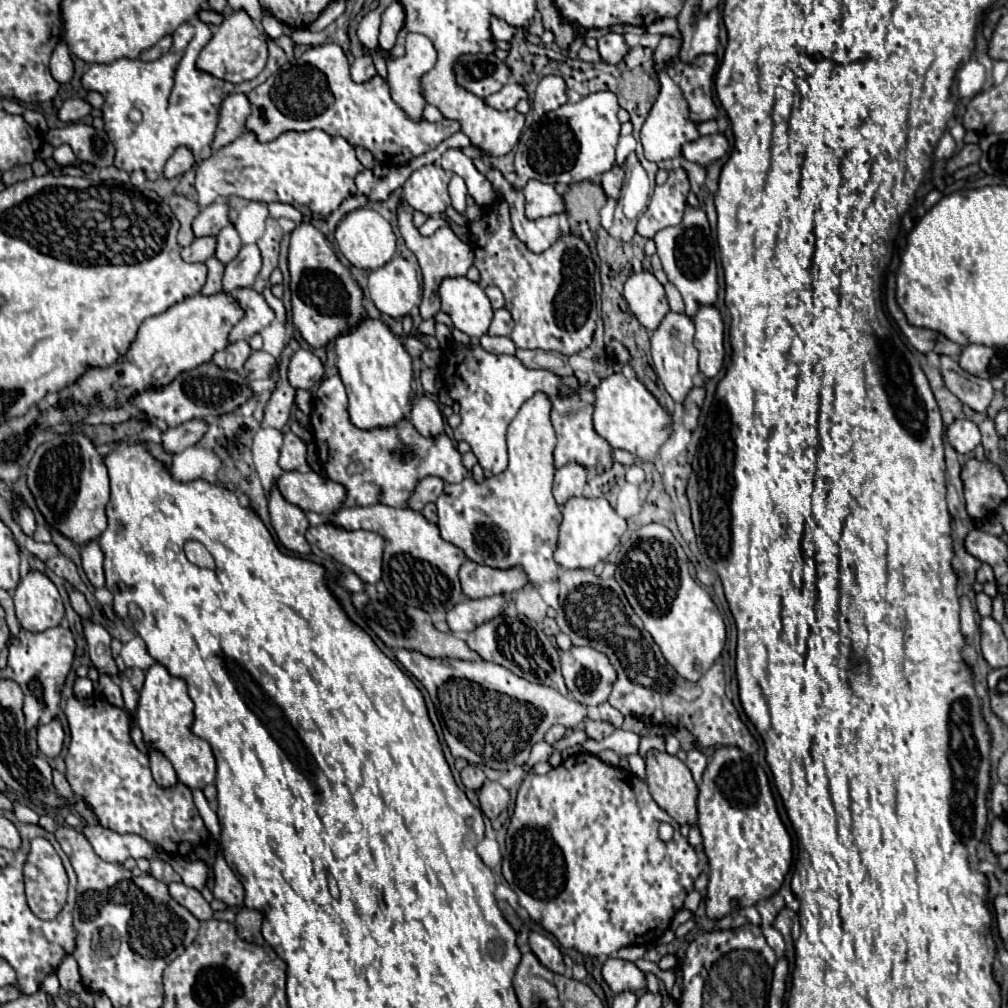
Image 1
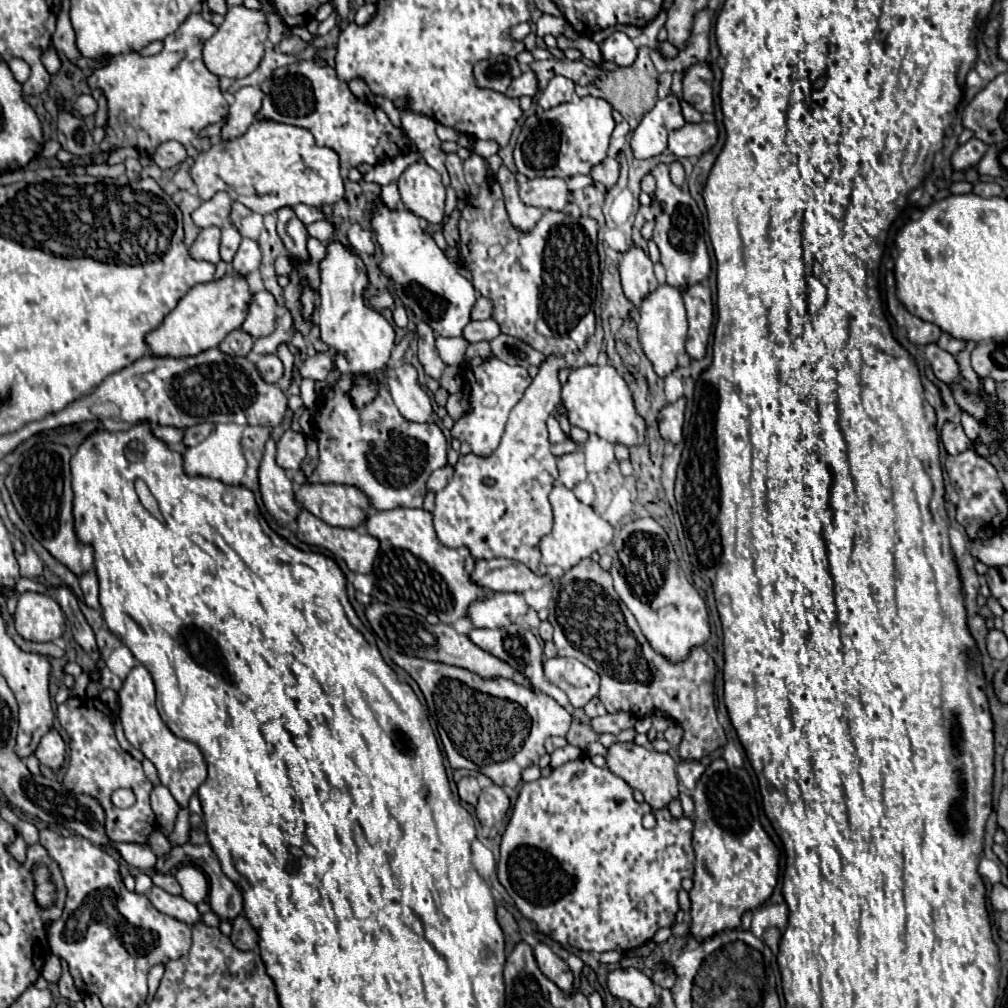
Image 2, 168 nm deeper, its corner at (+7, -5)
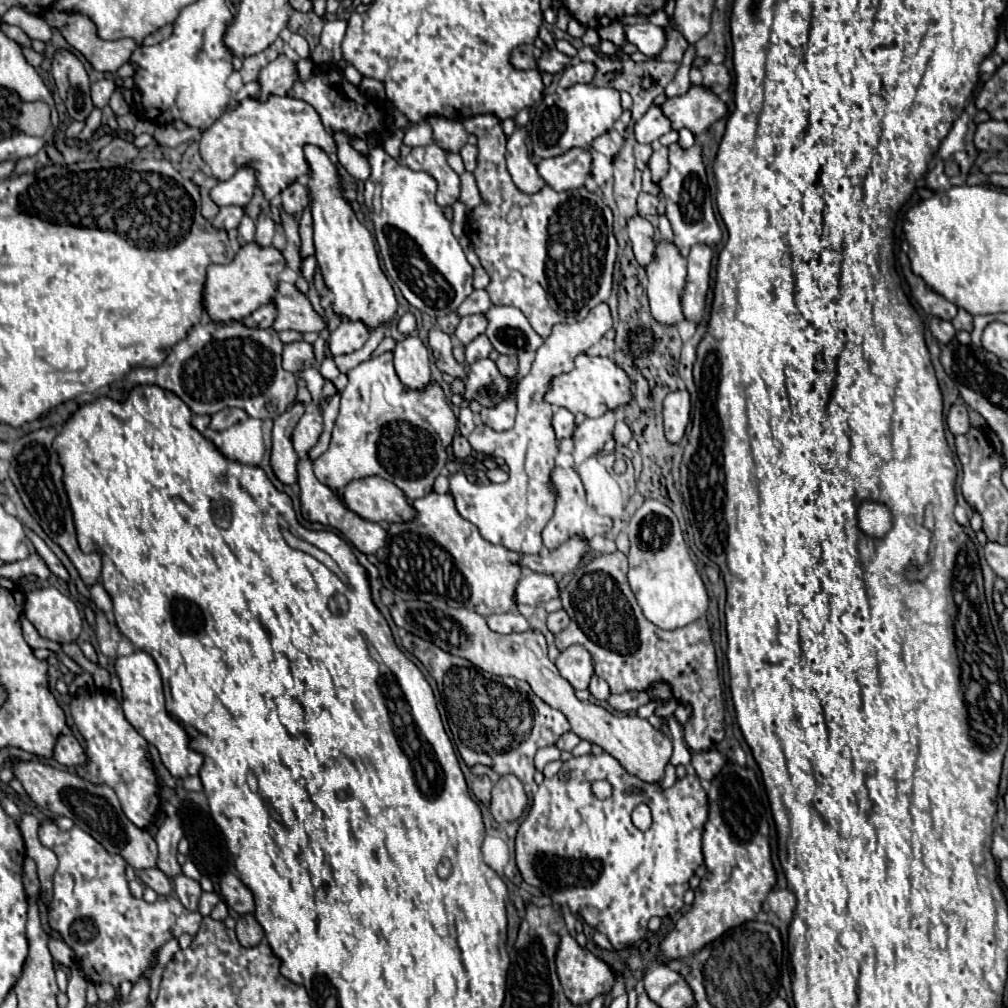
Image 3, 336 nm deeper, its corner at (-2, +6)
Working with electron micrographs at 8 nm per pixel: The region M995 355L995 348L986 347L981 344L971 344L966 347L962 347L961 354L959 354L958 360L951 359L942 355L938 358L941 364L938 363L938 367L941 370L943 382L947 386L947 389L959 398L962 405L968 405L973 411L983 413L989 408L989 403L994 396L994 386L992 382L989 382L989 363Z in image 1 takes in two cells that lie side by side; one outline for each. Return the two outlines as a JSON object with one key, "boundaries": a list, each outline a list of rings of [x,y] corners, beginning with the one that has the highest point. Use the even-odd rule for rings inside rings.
{"boundaries":[[[[971,344],[962,347],[958,363],[970,375],[989,380],[989,377],[991,377],[989,375],[989,363],[991,363],[993,355],[995,355],[995,348]]],[[[946,355],[940,356],[938,361],[941,361],[938,367],[941,370],[944,384],[955,397],[959,398],[962,405],[968,405],[970,409],[979,413],[989,408],[995,390],[992,382],[970,375],[963,370],[958,360],[946,357]]]]}

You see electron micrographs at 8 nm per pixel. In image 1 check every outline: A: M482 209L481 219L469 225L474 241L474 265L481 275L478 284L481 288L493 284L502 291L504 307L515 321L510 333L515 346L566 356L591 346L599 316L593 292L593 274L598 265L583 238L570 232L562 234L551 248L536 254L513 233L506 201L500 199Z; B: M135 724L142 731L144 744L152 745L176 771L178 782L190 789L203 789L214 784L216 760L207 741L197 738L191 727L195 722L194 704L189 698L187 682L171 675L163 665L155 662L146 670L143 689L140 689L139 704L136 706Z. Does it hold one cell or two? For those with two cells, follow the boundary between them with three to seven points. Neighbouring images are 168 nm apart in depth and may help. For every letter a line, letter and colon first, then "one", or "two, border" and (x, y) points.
A: one
B: one

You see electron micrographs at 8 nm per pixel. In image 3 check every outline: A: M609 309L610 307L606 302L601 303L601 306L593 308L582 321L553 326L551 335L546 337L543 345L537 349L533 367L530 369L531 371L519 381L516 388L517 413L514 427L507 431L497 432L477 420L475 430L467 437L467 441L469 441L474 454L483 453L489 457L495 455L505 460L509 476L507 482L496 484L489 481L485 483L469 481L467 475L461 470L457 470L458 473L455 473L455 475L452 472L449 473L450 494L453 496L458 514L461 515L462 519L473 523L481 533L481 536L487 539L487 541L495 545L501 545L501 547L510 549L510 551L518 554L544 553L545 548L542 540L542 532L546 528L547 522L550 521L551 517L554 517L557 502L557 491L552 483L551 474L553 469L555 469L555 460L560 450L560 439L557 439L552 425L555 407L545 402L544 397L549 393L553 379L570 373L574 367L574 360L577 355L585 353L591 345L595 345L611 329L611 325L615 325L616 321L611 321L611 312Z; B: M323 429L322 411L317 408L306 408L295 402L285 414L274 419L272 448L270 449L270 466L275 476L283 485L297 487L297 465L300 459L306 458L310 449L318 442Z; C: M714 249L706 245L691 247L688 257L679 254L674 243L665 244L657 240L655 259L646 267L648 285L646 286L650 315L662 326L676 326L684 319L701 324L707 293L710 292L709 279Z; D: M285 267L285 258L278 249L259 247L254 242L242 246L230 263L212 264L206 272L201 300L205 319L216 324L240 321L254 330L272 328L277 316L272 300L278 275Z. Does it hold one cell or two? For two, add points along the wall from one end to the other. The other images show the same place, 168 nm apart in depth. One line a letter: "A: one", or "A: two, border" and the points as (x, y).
A: one
B: two, border (306, 408), (297, 420), (290, 437), (294, 451), (300, 458)
C: two, border (687, 258), (686, 279), (683, 293), (680, 296), (682, 313), (685, 318)
D: two, border (271, 303), (268, 302), (258, 306), (242, 321)

